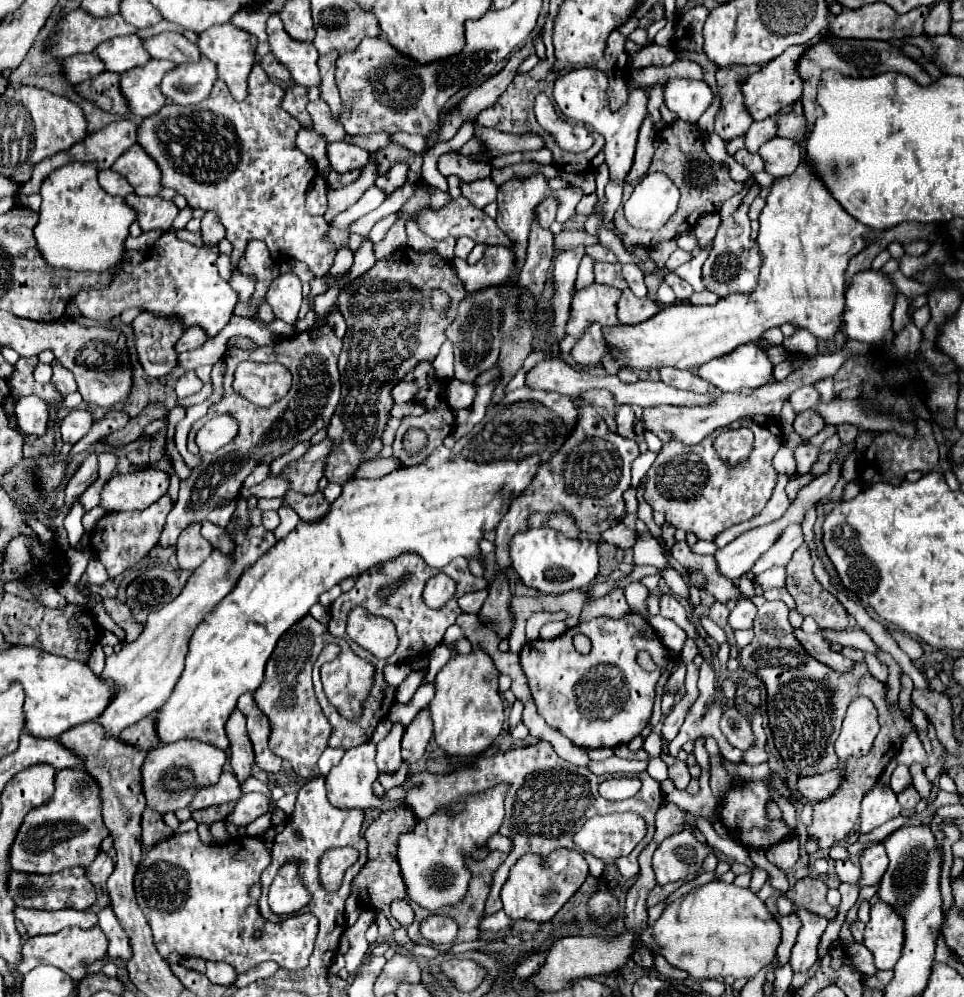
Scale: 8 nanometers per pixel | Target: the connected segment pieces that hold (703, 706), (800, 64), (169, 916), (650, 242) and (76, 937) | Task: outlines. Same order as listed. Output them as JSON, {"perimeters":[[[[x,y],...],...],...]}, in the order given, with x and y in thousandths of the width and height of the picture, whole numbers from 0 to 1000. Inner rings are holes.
{"perimeters":[[[[729,663],[729,667],[727,667],[725,691],[727,691],[727,697],[719,705],[719,709],[717,709],[704,737],[694,745],[692,755],[702,757],[711,743],[717,743],[717,741],[723,741],[727,738],[731,740],[738,738],[742,740],[746,751],[748,751],[748,757],[752,761],[758,761],[760,765],[767,765],[771,755],[752,741],[746,725],[742,723],[742,720],[748,720],[750,711],[743,706],[744,683],[742,683],[742,671],[738,669],[735,663]]],[[[858,29],[848,37],[848,41],[835,49],[835,53],[831,55],[831,59],[827,61],[827,75],[833,79],[833,95],[831,95],[831,103],[833,103],[833,111],[835,111],[835,119],[839,123],[839,131],[845,123],[848,117],[854,115],[854,109],[850,107],[850,103],[845,101],[845,93],[848,93],[848,83],[850,83],[850,73],[854,69],[866,69],[874,75],[883,75],[883,77],[906,77],[918,71],[933,71],[941,77],[945,77],[947,81],[962,85],[966,83],[966,77],[955,69],[955,65],[951,65],[949,61],[945,61],[943,57],[939,57],[933,49],[928,49],[926,45],[922,45],[920,41],[893,41],[893,39],[874,39],[874,37],[860,37],[856,35]]],[[[198,834],[192,838],[179,838],[171,844],[165,844],[165,848],[159,848],[150,862],[144,866],[144,872],[140,876],[140,898],[144,912],[155,924],[165,958],[169,962],[182,956],[186,960],[233,964],[246,976],[254,976],[273,964],[287,964],[289,970],[296,970],[300,974],[318,970],[329,936],[327,920],[314,916],[296,922],[294,926],[277,924],[277,928],[273,928],[273,924],[269,924],[267,904],[258,900],[260,888],[265,888],[271,882],[271,876],[275,874],[279,864],[281,860],[271,840],[246,840],[235,846],[213,848],[206,844],[204,834]],[[267,934],[271,936],[269,940],[265,940]]],[[[702,119],[700,123],[696,123],[696,127],[690,127],[688,131],[684,131],[679,135],[677,147],[679,147],[679,155],[677,155],[673,174],[679,174],[679,172],[690,174],[700,184],[700,188],[706,192],[706,202],[704,202],[702,214],[684,232],[661,232],[661,230],[650,228],[655,246],[669,246],[675,250],[684,242],[698,240],[711,232],[717,232],[727,216],[742,214],[742,206],[748,206],[750,202],[754,202],[756,198],[765,196],[771,190],[771,184],[762,184],[756,178],[754,165],[735,159],[735,155],[729,149],[729,133],[725,133],[721,123],[711,123],[711,121]],[[657,238],[659,238],[659,242],[657,242]]],[[[74,930],[74,932],[65,932],[65,936],[40,938],[40,940],[28,942],[22,950],[22,964],[18,966],[16,974],[26,978],[34,970],[57,968],[57,970],[65,972],[70,978],[74,978],[74,982],[82,984],[90,978],[90,968],[94,968],[101,962],[107,962],[109,956],[111,956],[111,940],[107,940],[107,934],[103,930],[90,932],[90,934]]]]}

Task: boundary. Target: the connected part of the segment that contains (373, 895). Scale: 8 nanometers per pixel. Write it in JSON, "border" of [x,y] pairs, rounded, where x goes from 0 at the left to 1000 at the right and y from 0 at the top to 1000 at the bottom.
{"border":[[[414,809],[414,811],[406,811],[406,813],[397,813],[385,827],[383,831],[379,834],[379,842],[383,846],[383,866],[374,872],[374,876],[366,882],[366,894],[372,898],[374,906],[385,910],[385,912],[393,912],[401,918],[404,926],[408,928],[408,932],[414,932],[414,924],[410,924],[406,920],[406,904],[410,902],[418,902],[418,904],[424,904],[428,914],[430,914],[430,924],[426,930],[422,930],[422,938],[426,944],[433,944],[433,946],[439,946],[437,942],[437,934],[435,934],[435,926],[437,922],[443,918],[439,910],[433,910],[426,902],[420,900],[420,892],[418,892],[418,884],[416,884],[416,876],[414,876],[414,866],[410,864],[410,852],[412,852],[412,840],[416,834],[420,831],[426,831],[426,827],[430,827],[430,815],[424,811],[424,809]]]}

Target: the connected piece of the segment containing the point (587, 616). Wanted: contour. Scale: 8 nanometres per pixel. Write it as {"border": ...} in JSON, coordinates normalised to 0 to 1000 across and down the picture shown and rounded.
{"border":[[[636,591],[630,597],[609,605],[605,609],[601,621],[603,623],[613,623],[617,619],[636,619],[636,621],[640,621],[640,619],[646,619],[650,615],[655,615],[655,611],[652,611],[652,607],[648,603],[646,593],[644,591]]]}

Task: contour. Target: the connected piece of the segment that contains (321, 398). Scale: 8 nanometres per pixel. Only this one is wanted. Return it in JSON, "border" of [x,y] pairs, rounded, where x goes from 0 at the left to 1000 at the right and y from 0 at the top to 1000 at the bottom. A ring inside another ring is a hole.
{"border":[[[331,326],[327,330],[314,332],[306,338],[298,338],[285,346],[277,346],[277,348],[269,348],[265,352],[252,352],[252,350],[238,350],[233,364],[233,398],[231,402],[227,402],[225,406],[217,408],[215,416],[211,420],[206,420],[198,432],[196,432],[196,452],[198,454],[206,454],[204,444],[202,444],[202,436],[204,432],[211,428],[211,422],[225,418],[225,416],[240,416],[246,422],[246,436],[242,442],[238,442],[235,446],[231,446],[227,452],[223,454],[213,454],[211,456],[211,464],[209,468],[198,472],[198,478],[194,482],[188,482],[186,488],[186,501],[182,505],[182,509],[177,511],[177,515],[173,517],[173,525],[171,531],[165,539],[165,547],[167,549],[177,549],[182,547],[186,535],[200,523],[213,523],[215,513],[221,513],[223,509],[235,507],[238,503],[242,503],[248,496],[248,490],[252,488],[254,478],[269,466],[269,464],[281,464],[287,458],[296,456],[298,452],[302,452],[302,448],[306,448],[308,444],[321,442],[331,430],[339,428],[348,408],[352,404],[352,372],[350,372],[350,360],[354,354],[354,340],[350,340],[350,336],[345,334],[345,330],[341,326]],[[250,362],[271,362],[271,364],[291,364],[296,366],[302,374],[304,374],[304,390],[300,390],[300,394],[287,402],[281,408],[262,408],[256,400],[252,398],[244,398],[244,390],[242,390],[242,376],[244,376],[244,368]]]}

